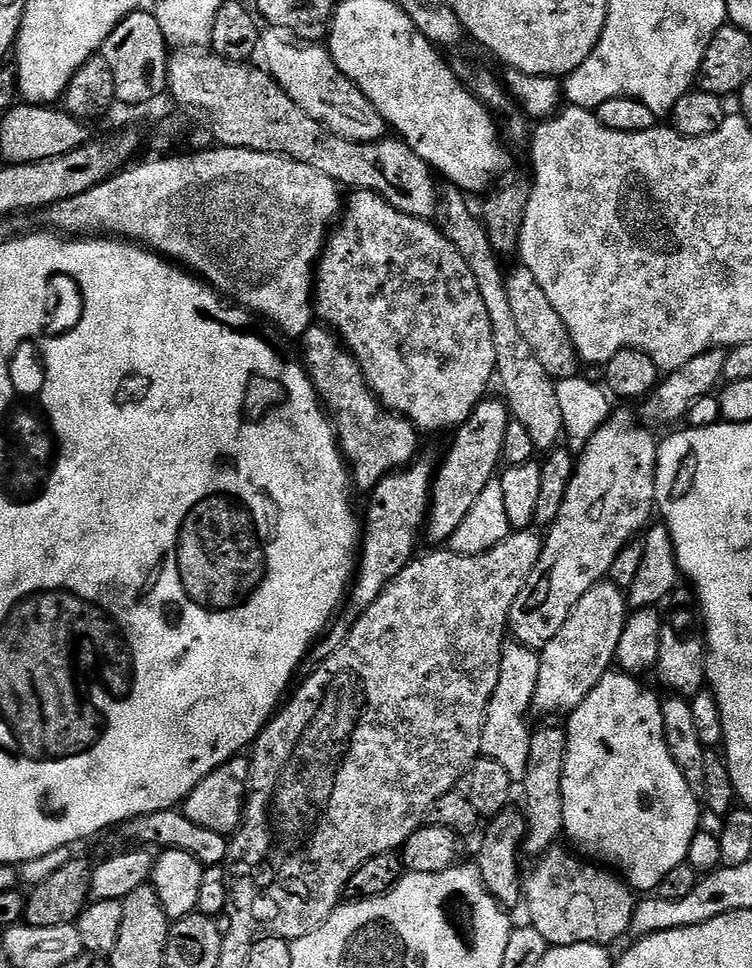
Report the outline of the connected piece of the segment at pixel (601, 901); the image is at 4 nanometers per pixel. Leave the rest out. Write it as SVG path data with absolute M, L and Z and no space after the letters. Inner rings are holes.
M556 846L533 863L536 865L532 873L527 873L523 881L522 900L526 906L528 903L527 919L554 948L575 944L612 946L615 940L631 933L637 893L615 871L576 856Z

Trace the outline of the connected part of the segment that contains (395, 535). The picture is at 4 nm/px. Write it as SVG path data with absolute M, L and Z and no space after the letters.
M423 458L417 459L406 468L386 474L378 486L374 486L367 497L368 509L362 512L362 531L356 571L346 597L347 607L359 614L365 608L374 606L386 590L386 586L417 555L416 543L422 540L429 508L432 506L433 465L428 465Z

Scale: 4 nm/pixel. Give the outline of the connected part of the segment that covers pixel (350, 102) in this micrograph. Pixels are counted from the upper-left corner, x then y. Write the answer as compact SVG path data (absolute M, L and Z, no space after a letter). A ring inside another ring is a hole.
M268 30L260 37L259 55L264 56L262 64L268 75L273 76L290 99L302 107L306 114L310 114L312 118L323 124L327 131L348 141L358 142L381 140L387 135L388 127L385 120L378 114L374 104L358 90L356 84L350 82L338 70L338 66L334 66L334 58L329 54L327 47L316 42L293 42L279 30Z

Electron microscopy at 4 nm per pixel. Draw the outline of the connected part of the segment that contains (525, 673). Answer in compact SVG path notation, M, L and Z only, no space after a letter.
M515 642L509 643L504 650L502 666L498 674L498 686L494 686L494 694L490 698L490 706L486 712L486 722L484 723L484 749L483 757L498 762L500 766L505 767L513 783L523 783L526 774L526 766L529 764L530 750L527 748L530 744L530 735L524 732L528 724L528 712L533 711L532 703L534 694L538 690L538 670L540 669L540 652L531 648L525 648L523 644Z

